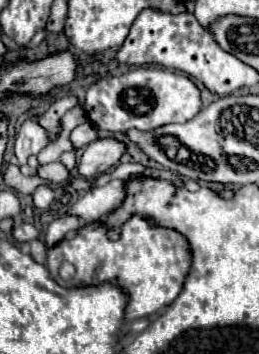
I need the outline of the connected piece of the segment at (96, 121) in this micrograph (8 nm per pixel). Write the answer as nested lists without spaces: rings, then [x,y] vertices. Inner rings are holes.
[[[138,66],[122,76],[102,78],[100,82],[92,84],[86,92],[84,110],[88,120],[102,132],[102,134],[122,134],[130,128],[136,130],[156,130],[158,126],[186,122],[192,120],[202,108],[200,92],[196,84],[174,70],[156,68],[156,66]]]

